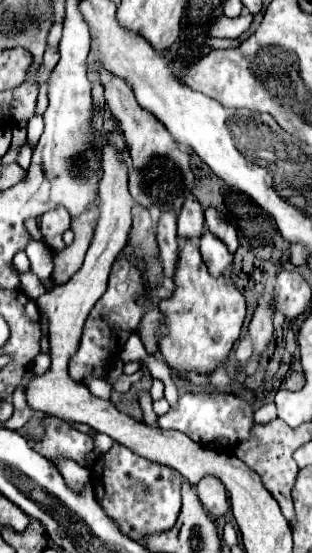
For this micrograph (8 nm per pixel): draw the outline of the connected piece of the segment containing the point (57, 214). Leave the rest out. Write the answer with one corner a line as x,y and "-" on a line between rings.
55,206
53,210
49,210
47,214
41,216
39,228
41,228
43,236
45,236
45,244
49,246
53,252
65,248
61,236
63,236
63,232
69,228
69,222
71,222
71,218
69,218
69,212
67,212
65,206

